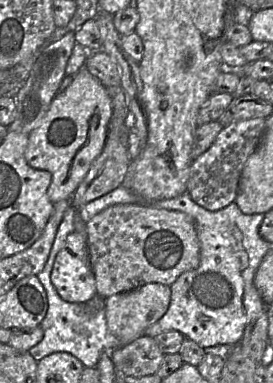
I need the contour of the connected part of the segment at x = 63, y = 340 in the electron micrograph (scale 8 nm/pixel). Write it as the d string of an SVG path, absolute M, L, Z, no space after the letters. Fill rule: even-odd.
M70 206L64 213L61 223L43 269L36 275L43 285L48 301L47 313L40 323L43 330L42 340L30 348L29 354L38 362L42 358L54 352L67 352L76 357L84 367L96 367L100 356L105 351L111 351L115 345L114 337L108 330L105 318L105 310L100 310L95 315L88 315L83 304L66 302L58 295L50 278L51 270L58 252L63 247L67 236L74 231L75 209Z

